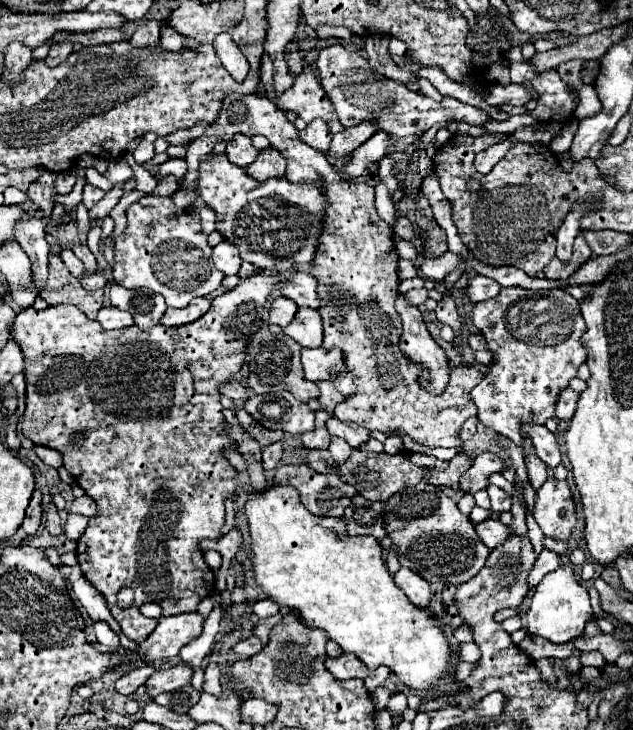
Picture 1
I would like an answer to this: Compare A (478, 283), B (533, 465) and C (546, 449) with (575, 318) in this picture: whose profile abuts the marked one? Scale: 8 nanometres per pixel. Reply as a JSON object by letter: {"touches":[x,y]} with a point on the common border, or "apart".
{"A":{"touches":[488,299]},"B":{"touches":[523,447]},"C":{"touches":[531,423]}}

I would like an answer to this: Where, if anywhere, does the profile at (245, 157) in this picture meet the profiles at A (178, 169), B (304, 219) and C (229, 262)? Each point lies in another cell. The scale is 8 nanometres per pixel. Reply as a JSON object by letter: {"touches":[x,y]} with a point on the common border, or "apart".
{"A":"apart","B":{"touches":[233,163]},"C":"apart"}

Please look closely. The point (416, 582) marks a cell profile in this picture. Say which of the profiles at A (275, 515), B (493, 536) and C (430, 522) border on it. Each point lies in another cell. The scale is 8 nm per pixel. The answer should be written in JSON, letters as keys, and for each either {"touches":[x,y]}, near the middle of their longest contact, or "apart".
{"A":{"touches":[405,596]},"B":"apart","C":{"touches":[416,573]}}

